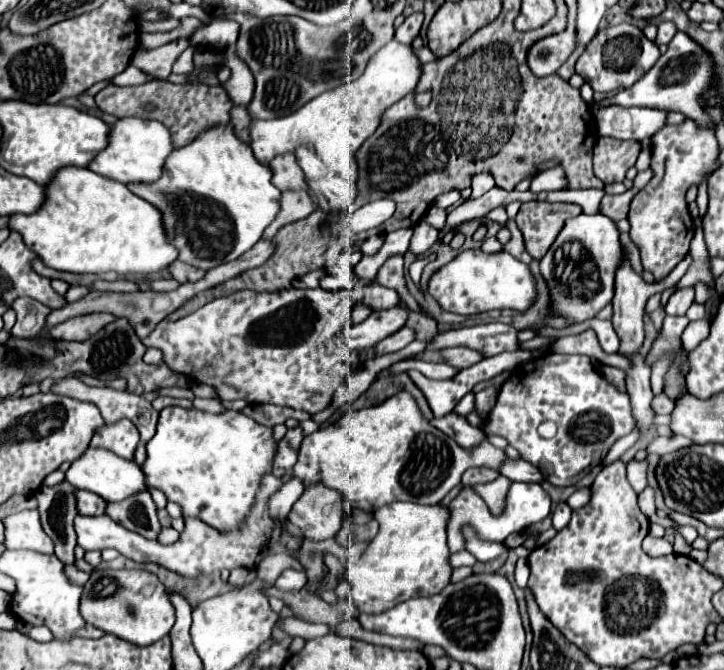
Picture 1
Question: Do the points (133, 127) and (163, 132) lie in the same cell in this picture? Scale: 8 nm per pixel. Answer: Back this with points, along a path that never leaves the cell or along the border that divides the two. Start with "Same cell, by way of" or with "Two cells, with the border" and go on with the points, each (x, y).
Same cell, by way of (148, 134)

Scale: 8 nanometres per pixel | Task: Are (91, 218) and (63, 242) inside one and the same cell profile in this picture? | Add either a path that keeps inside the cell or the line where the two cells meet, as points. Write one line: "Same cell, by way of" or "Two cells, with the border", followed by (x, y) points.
Same cell, by way of (69, 221)

